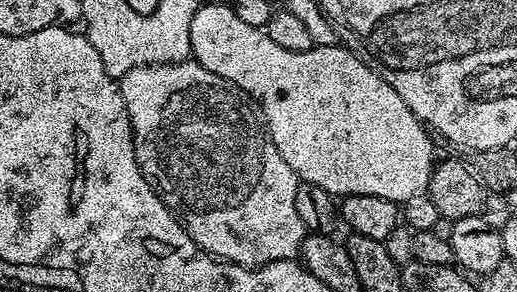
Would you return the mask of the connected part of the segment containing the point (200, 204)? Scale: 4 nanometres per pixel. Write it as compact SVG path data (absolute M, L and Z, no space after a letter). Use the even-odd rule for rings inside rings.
M187 59L156 65L137 65L134 69L122 74L120 88L126 110L130 116L130 126L134 129L134 154L138 160L138 166L142 168L142 174L160 194L166 208L181 221L183 229L194 238L194 242L201 249L205 249L215 258L247 267L257 267L275 259L294 259L299 256L302 242L308 236L306 224L302 221L300 211L296 207L300 178L292 171L292 167L288 167L286 160L277 151L271 151L268 148L268 137L264 132L263 122L256 109L256 114L254 114L253 107L249 105L251 102L248 100L247 94L242 92L239 85L208 71L208 67L204 67L198 61Z

